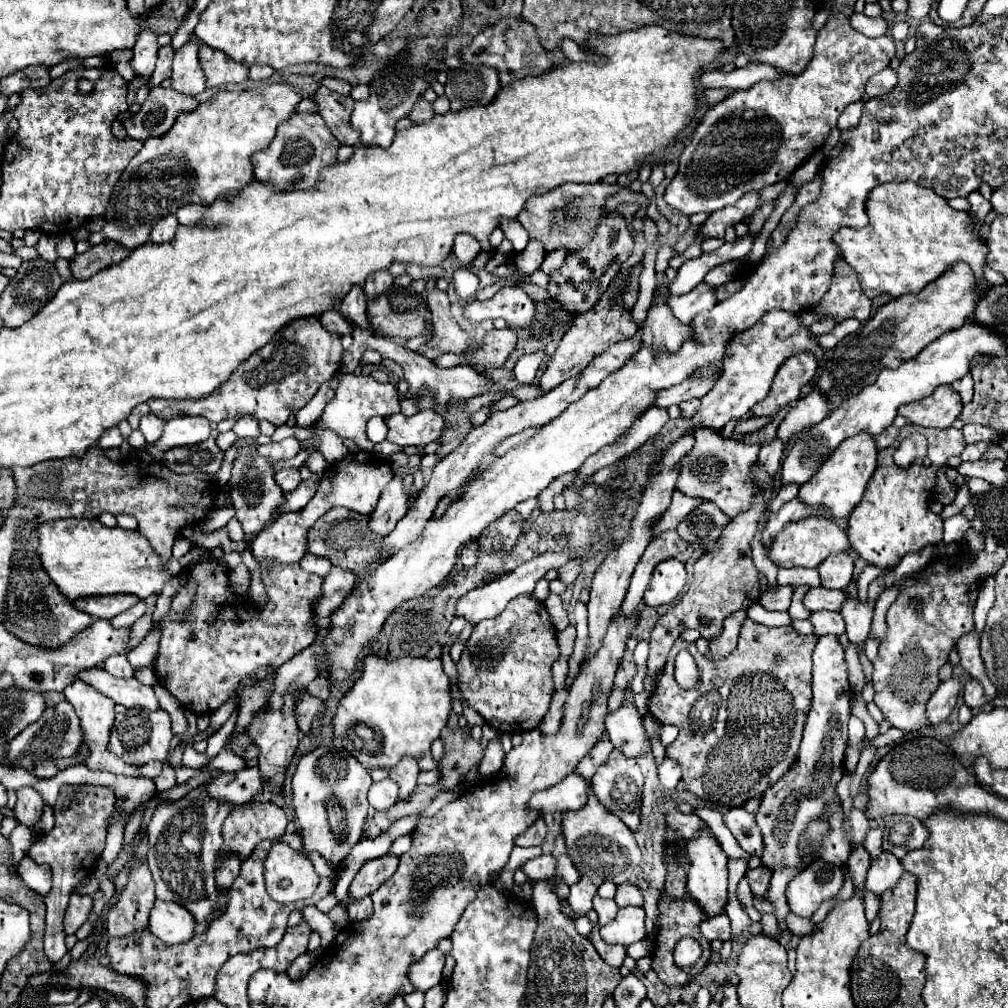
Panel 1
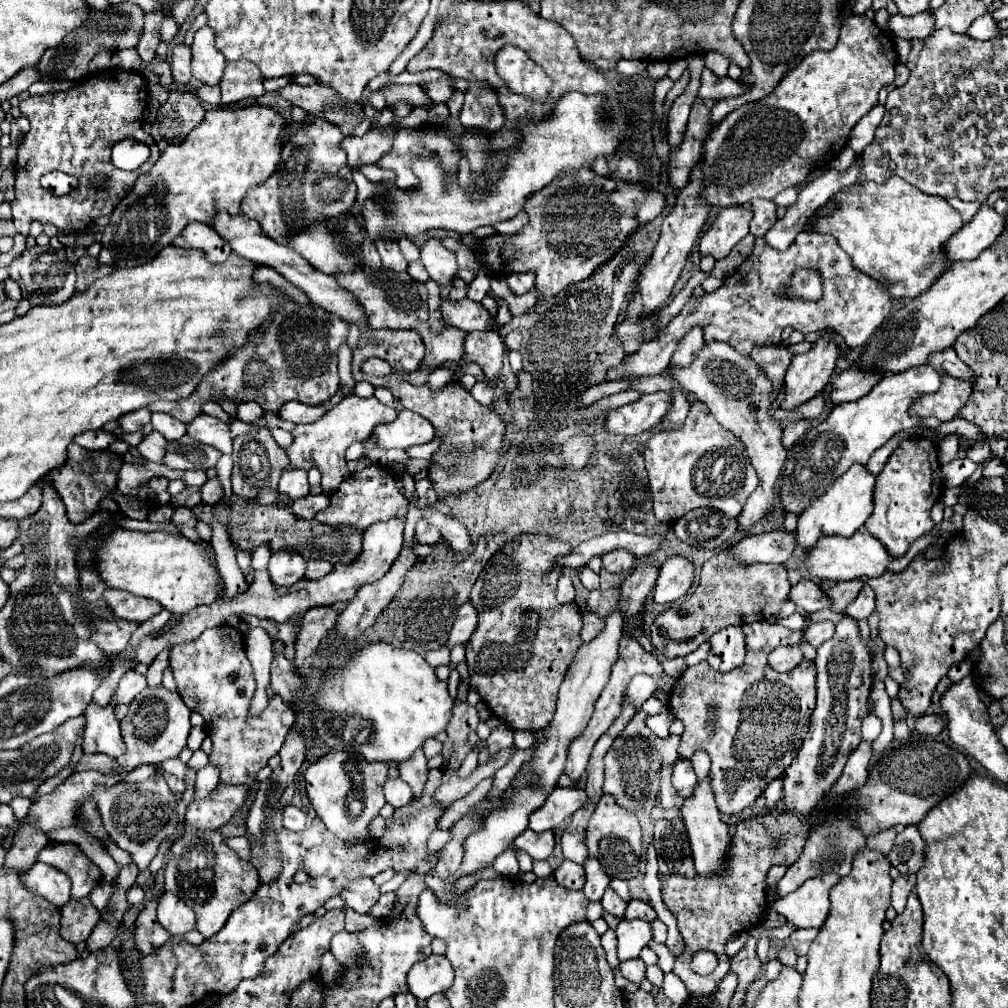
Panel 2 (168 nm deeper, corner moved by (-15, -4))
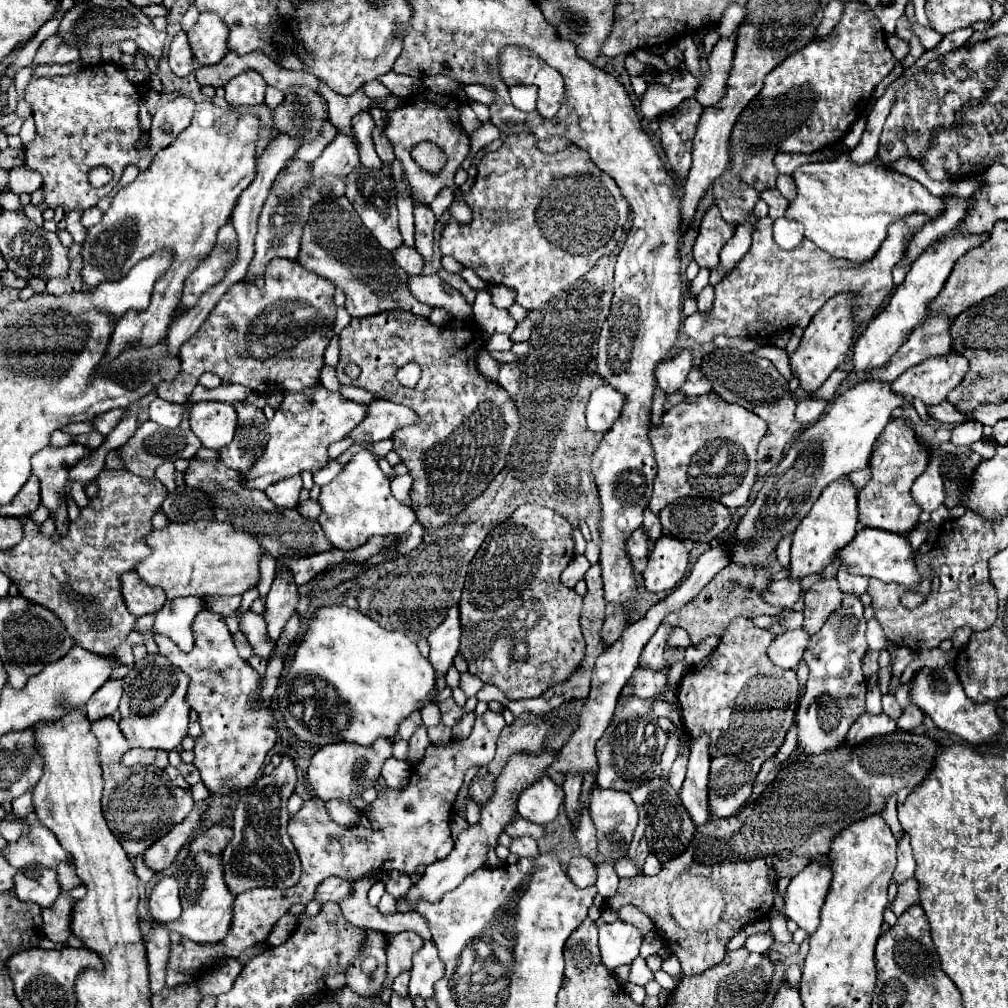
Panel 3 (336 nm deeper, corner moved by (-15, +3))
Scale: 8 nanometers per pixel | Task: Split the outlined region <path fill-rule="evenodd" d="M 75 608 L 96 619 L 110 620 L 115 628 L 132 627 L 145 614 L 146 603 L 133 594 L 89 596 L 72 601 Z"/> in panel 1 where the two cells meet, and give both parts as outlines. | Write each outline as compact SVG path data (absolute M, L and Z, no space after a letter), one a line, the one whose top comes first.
M117 594L89 596L89 598L80 598L72 601L75 608L85 612L88 615L94 615L96 619L111 620L116 615L120 615L129 608L142 601L137 595Z
M144 600L139 601L133 608L129 608L129 610L113 617L113 619L110 620L111 625L115 628L132 627L137 619L145 614L145 608L146 603L144 603Z

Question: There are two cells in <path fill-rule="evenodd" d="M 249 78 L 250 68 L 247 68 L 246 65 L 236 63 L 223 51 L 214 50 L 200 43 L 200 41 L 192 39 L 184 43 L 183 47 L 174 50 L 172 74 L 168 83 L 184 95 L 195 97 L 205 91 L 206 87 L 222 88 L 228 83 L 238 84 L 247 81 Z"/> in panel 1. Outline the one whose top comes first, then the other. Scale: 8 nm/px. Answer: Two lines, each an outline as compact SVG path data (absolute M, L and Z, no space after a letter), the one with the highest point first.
M189 40L174 50L169 85L184 95L195 97L206 89L206 77L199 60L200 41Z
M200 44L199 60L206 77L206 87L224 87L228 83L241 83L250 78L250 68L236 63L223 51L214 50L205 44Z

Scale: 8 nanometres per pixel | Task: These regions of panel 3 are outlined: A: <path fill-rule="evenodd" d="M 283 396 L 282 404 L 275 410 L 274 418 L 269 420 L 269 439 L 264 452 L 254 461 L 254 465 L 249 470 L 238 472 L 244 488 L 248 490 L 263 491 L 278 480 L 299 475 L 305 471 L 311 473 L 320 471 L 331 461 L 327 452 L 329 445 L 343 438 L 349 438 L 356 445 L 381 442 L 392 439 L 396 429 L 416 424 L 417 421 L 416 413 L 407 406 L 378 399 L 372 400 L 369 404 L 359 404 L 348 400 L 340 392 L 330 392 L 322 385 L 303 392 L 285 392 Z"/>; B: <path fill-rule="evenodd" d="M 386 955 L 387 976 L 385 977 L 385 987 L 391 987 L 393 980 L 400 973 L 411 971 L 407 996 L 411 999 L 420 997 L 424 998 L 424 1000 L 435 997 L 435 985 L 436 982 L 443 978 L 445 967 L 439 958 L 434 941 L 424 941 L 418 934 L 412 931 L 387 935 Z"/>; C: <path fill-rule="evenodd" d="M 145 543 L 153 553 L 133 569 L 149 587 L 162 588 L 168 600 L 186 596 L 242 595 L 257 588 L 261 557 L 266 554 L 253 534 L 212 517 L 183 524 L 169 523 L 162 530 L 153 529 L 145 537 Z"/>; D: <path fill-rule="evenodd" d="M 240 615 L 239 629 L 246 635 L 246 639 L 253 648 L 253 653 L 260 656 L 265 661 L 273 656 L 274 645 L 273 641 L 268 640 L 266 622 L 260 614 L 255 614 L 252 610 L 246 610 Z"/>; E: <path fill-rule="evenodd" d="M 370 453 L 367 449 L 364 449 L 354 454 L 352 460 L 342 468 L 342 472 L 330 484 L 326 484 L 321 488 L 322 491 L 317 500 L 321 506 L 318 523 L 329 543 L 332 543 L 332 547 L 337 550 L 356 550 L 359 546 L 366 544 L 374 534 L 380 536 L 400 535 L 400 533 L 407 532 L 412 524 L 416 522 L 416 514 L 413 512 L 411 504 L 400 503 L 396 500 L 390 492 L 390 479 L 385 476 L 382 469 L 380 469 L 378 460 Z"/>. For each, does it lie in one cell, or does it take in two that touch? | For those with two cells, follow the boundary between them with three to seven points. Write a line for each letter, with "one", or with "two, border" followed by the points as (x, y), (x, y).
A: two, border (365, 404), (366, 415), (345, 437)
B: two, border (424, 941), (412, 955), (411, 970)
C: one
D: one
E: one

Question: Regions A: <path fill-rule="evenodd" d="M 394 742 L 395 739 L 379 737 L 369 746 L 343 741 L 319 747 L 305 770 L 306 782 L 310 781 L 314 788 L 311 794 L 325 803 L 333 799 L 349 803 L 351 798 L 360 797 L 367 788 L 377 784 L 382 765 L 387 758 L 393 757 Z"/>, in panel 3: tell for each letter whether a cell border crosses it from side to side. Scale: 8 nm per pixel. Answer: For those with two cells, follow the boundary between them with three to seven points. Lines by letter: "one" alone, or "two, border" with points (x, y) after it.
A: one

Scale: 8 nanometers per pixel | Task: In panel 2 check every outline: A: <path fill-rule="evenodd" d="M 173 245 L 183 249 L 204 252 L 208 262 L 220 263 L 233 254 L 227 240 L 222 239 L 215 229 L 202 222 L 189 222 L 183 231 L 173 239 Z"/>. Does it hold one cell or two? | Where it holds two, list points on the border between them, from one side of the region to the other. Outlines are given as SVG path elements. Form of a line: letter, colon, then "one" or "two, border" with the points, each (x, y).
A: one

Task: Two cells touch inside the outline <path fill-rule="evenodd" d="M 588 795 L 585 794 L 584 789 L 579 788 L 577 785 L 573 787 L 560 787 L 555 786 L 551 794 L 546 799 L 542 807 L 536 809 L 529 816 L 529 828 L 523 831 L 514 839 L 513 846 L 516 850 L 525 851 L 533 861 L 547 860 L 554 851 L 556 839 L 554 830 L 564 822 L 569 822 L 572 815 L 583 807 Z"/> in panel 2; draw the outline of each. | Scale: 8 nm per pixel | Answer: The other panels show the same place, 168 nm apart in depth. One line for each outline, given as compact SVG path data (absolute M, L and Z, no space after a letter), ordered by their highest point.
M577 785L555 786L542 807L529 816L529 828L538 833L555 830L583 807L588 795Z
M526 828L521 835L514 839L516 850L525 851L533 861L547 860L554 851L556 839L554 830L538 833Z

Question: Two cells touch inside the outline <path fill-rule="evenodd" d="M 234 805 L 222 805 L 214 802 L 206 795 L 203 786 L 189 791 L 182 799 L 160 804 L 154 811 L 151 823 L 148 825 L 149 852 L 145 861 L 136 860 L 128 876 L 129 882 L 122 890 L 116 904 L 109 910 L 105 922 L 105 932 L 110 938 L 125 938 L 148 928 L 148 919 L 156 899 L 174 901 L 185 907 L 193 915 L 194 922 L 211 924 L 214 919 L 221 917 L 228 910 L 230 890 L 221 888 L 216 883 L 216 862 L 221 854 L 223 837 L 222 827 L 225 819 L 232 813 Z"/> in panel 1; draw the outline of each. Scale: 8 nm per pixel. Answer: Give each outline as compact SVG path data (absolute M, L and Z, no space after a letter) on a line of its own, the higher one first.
M199 786L178 801L169 801L167 804L157 806L151 823L148 824L149 852L145 862L147 862L153 882L155 882L156 899L174 901L174 903L182 905L186 911L193 915L196 924L211 924L214 919L221 917L221 914L228 910L230 890L217 885L216 862L222 850L222 827L225 819L232 813L232 809L234 809L234 805L222 805L222 803L214 802L206 795L203 786Z
M136 860L128 876L129 882L122 890L116 904L109 910L105 922L105 932L110 938L125 938L148 928L148 919L156 900L156 887L147 862Z

